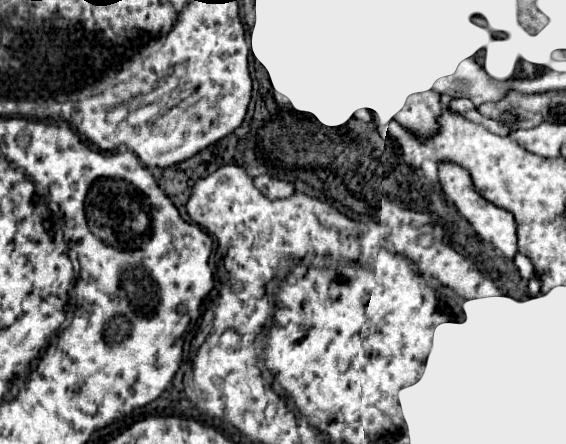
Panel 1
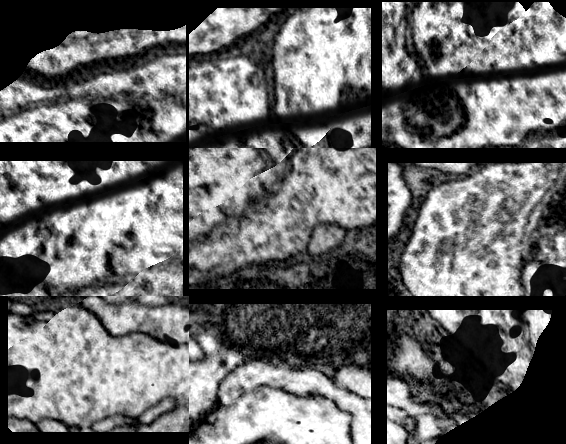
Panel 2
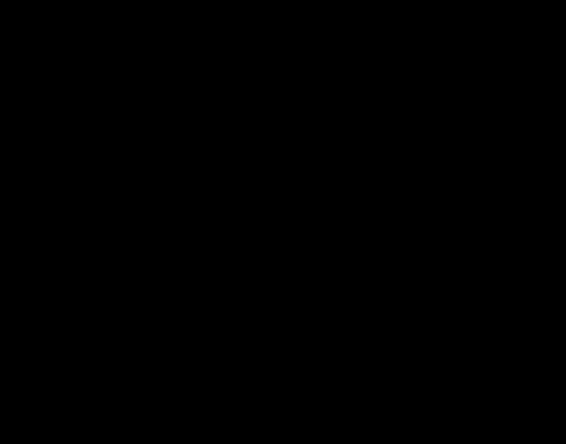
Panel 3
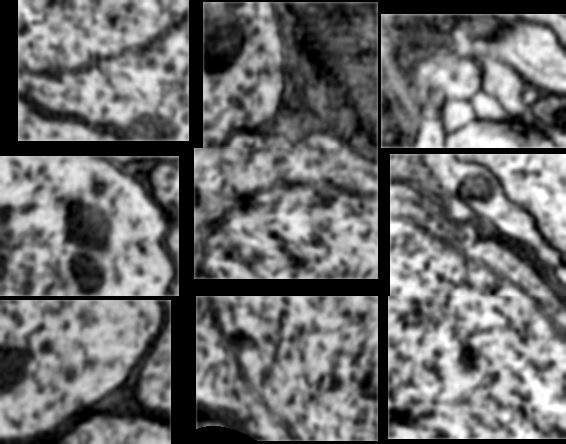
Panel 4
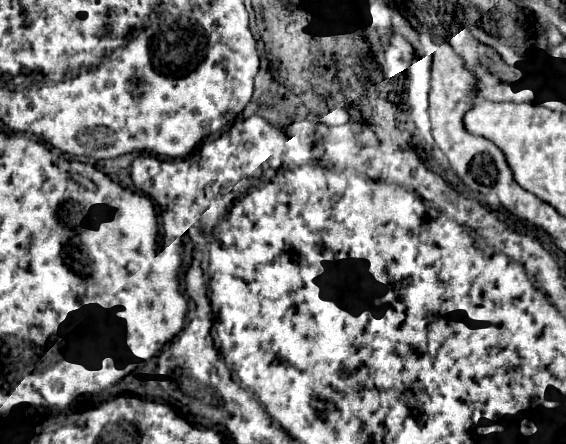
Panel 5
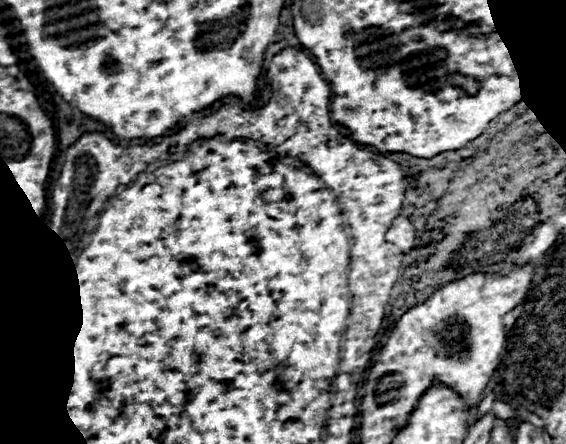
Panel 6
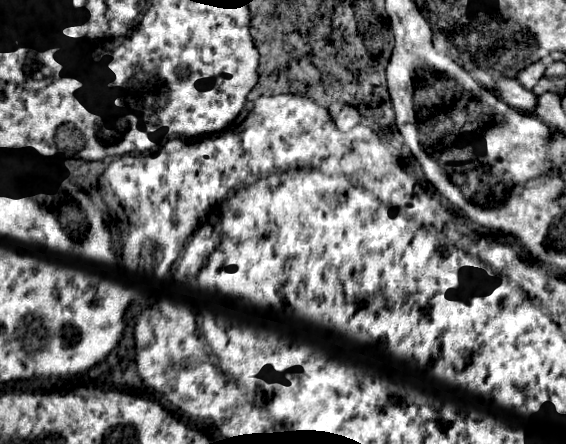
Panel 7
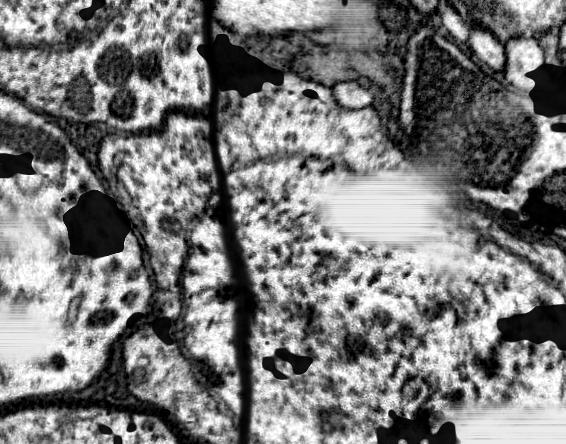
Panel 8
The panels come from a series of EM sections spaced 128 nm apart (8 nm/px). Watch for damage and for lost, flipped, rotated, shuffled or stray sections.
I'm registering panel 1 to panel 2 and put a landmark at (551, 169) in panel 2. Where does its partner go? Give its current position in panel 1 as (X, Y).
(64, 112)

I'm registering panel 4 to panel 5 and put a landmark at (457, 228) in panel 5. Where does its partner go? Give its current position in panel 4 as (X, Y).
(456, 242)

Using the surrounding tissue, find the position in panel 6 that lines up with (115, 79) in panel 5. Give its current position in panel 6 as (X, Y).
(375, 24)

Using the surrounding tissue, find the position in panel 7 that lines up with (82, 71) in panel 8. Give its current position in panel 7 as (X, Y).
(60, 99)

